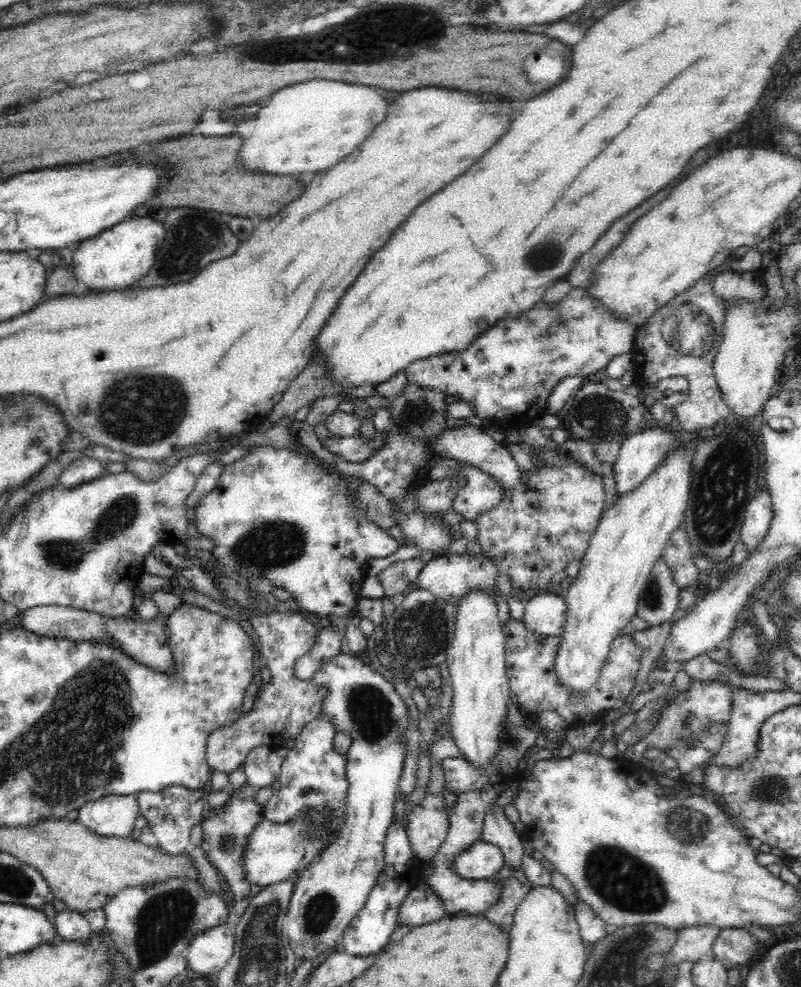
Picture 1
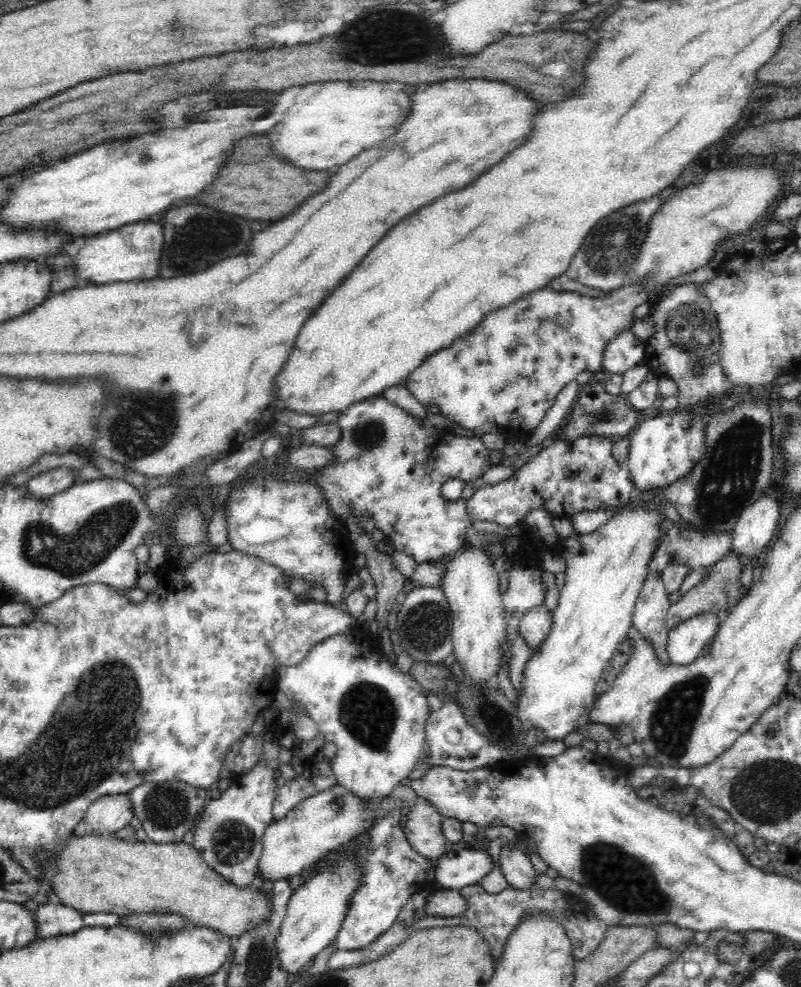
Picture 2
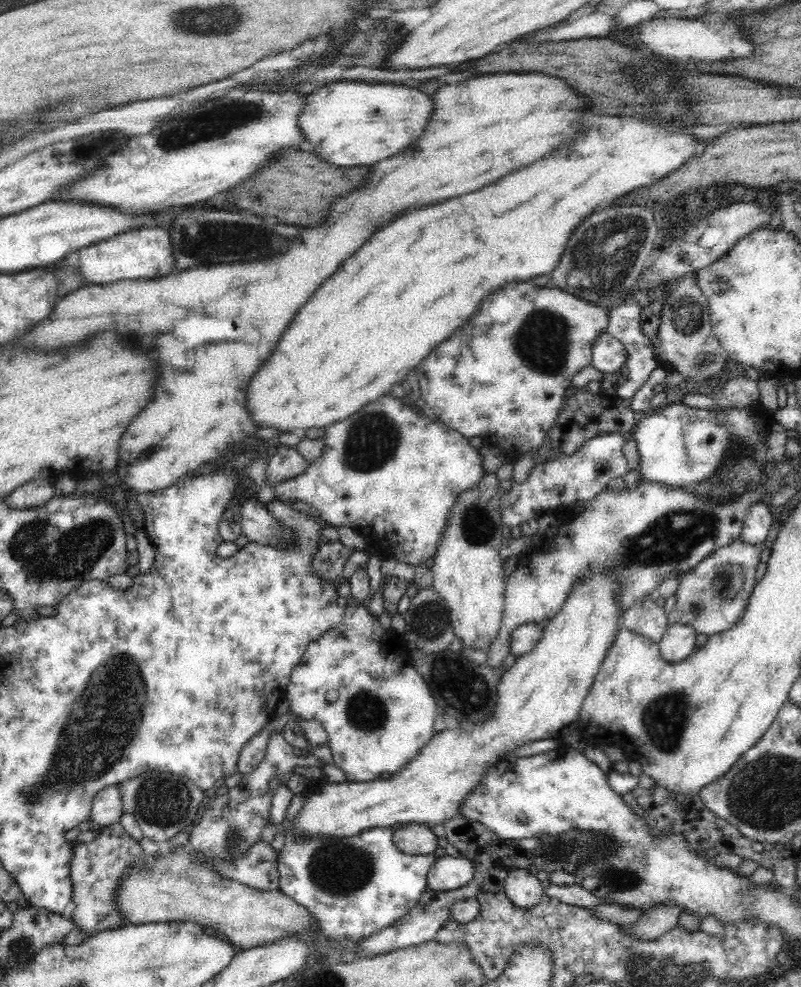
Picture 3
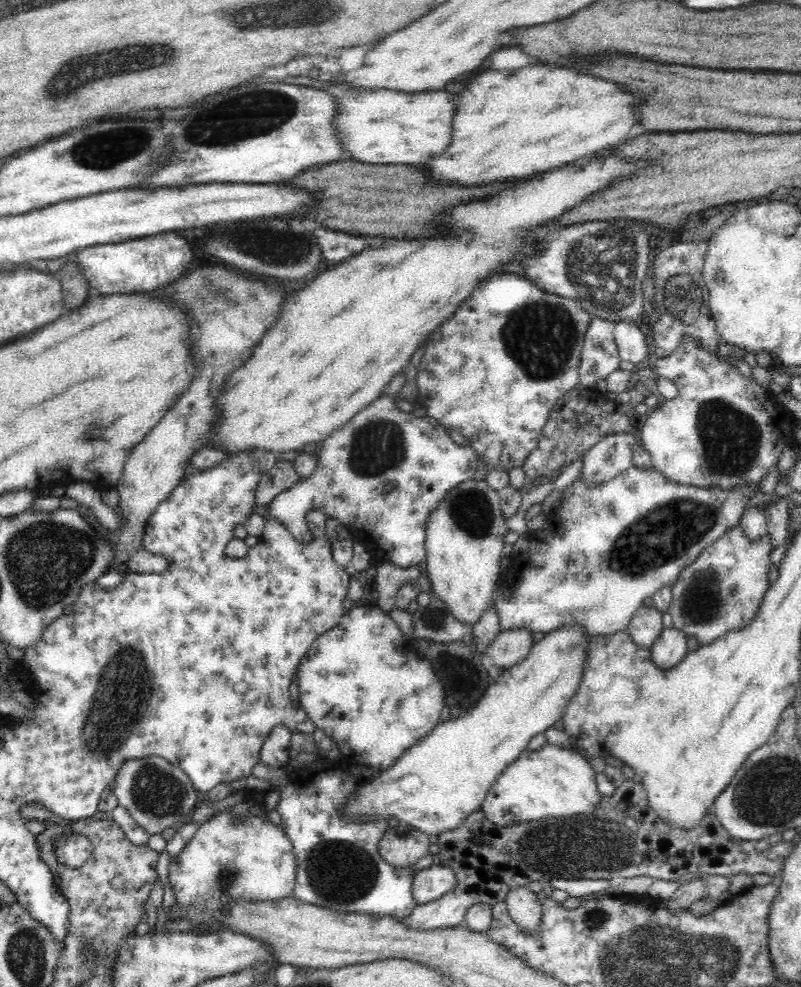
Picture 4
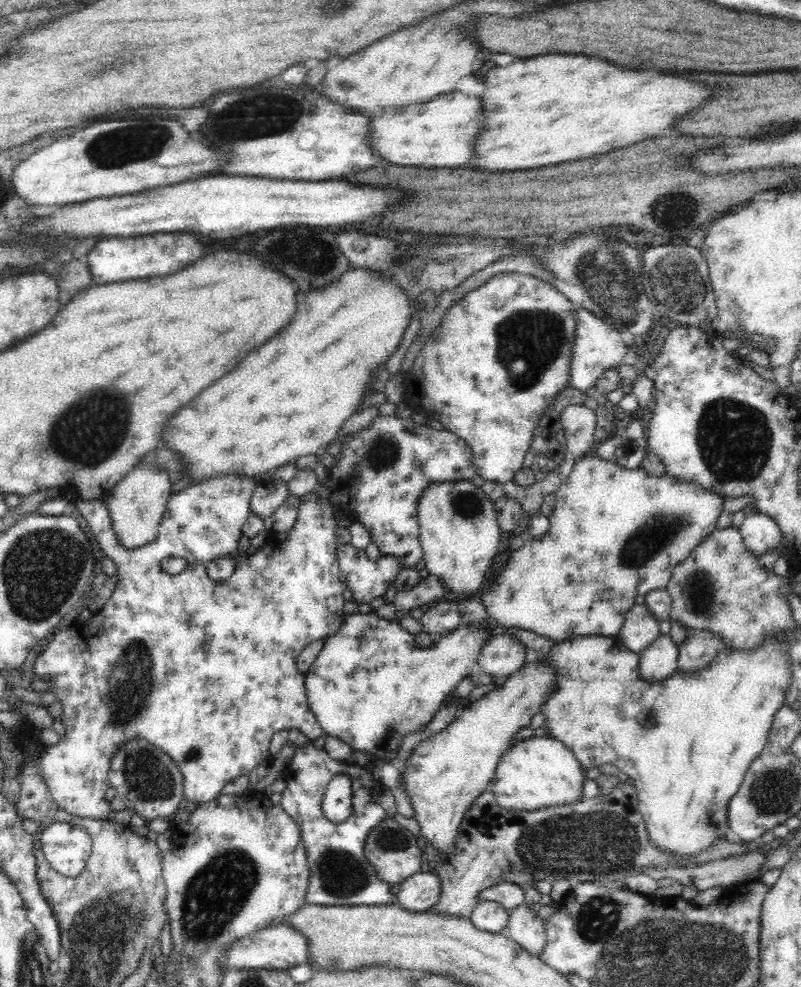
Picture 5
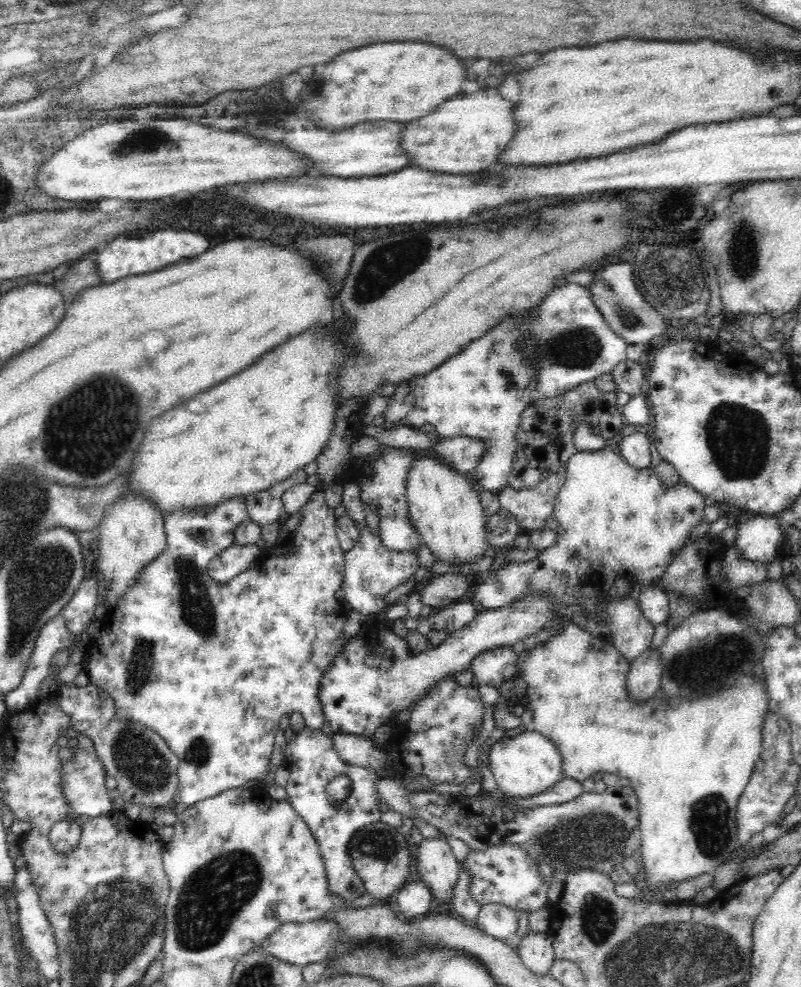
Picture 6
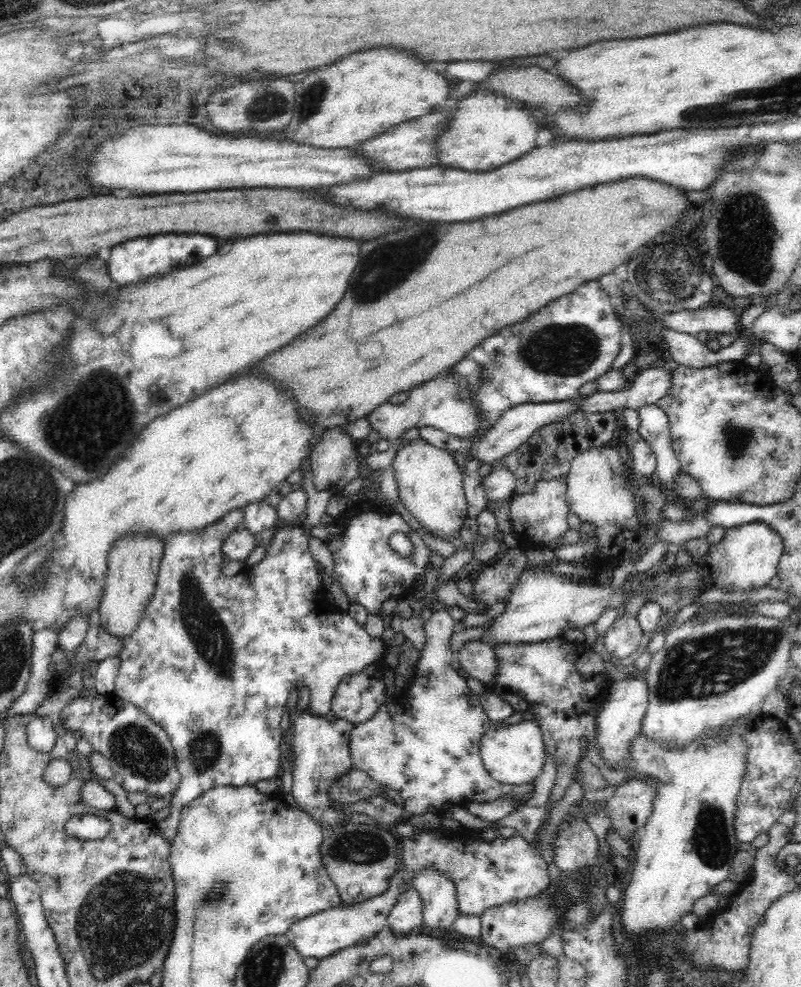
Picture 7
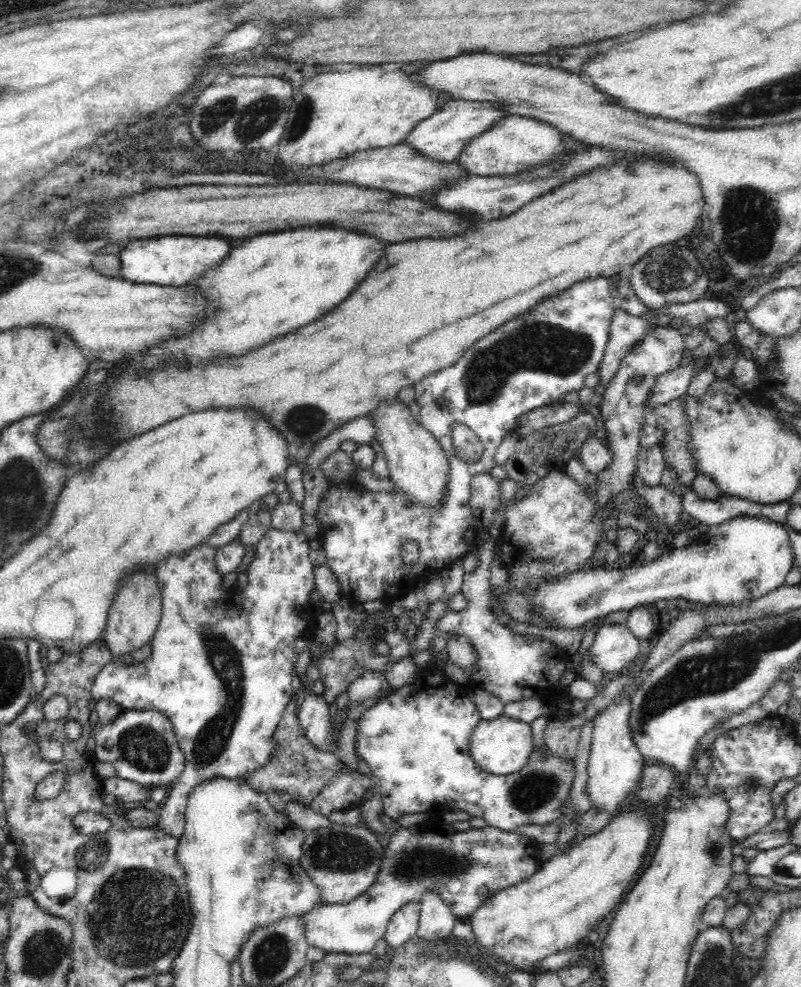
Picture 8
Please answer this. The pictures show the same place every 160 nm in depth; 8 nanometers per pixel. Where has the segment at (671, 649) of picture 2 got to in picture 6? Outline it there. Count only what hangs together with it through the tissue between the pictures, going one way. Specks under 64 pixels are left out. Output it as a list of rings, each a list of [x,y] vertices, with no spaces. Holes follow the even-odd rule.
[[[648,650],[636,660],[630,661],[626,674],[626,693],[630,704],[643,705],[654,698],[660,686],[662,661],[658,660],[658,650]]]

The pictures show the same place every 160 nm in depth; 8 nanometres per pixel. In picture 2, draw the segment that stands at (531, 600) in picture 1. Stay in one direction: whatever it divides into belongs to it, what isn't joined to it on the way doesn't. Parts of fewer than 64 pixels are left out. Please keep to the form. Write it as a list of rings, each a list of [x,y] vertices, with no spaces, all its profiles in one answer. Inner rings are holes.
[[[535,606],[521,618],[517,634],[524,639],[530,650],[534,650],[546,641],[550,632],[550,622],[552,615],[546,606]]]

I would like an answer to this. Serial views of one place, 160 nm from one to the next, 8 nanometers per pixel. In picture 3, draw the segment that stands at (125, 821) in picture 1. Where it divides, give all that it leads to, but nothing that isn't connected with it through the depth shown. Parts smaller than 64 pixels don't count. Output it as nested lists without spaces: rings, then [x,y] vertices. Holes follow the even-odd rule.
[[[116,785],[108,786],[98,792],[92,801],[91,815],[88,820],[98,826],[108,826],[119,822],[122,816],[122,801],[119,788]]]

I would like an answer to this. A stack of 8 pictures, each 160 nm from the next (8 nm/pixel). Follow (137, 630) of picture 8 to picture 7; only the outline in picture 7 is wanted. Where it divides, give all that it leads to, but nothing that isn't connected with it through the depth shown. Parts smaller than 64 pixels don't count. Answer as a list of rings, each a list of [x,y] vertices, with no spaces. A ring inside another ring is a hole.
[[[126,536],[120,538],[114,550],[109,552],[106,585],[98,608],[101,624],[108,634],[120,639],[128,638],[138,628],[141,618],[145,617],[145,608],[158,584],[164,544],[154,536]]]

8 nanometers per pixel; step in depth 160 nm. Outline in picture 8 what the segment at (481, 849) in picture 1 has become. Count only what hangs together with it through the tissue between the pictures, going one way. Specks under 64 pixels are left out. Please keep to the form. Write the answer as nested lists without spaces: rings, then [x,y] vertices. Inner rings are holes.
[[[408,903],[393,914],[384,936],[389,947],[397,949],[416,935],[420,911],[420,904]]]

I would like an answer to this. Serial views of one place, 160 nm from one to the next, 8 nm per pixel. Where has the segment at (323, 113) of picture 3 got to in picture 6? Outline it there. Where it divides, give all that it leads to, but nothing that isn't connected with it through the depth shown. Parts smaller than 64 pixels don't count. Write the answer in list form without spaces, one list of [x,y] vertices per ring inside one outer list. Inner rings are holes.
[[[481,88],[477,92],[468,95],[459,94],[457,97],[443,102],[438,108],[432,112],[432,114],[426,115],[424,118],[418,120],[411,120],[405,126],[405,132],[401,134],[401,147],[409,154],[409,159],[412,161],[411,166],[419,167],[420,169],[447,174],[469,174],[486,172],[492,165],[497,163],[501,157],[501,154],[505,151],[505,148],[509,145],[510,141],[513,141],[514,135],[517,133],[514,128],[514,116],[512,116],[515,106],[511,101],[505,100],[496,88]]]

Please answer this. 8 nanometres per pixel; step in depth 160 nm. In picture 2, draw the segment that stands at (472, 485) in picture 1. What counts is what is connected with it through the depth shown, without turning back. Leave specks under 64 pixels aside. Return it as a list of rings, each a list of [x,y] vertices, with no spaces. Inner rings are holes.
[[[604,436],[577,438],[574,442],[559,439],[516,470],[511,477],[493,486],[472,491],[468,502],[471,520],[500,524],[507,529],[524,525],[526,516],[537,509],[548,510],[552,518],[562,518],[582,511],[607,510],[611,506],[629,502],[632,492],[630,471],[613,457],[614,439]]]

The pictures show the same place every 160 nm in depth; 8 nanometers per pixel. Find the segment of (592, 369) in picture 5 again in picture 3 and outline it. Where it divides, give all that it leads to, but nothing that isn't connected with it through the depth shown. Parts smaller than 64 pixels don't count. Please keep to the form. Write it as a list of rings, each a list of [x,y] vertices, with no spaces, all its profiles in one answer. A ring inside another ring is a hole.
[[[604,330],[594,338],[590,354],[590,364],[603,373],[620,371],[626,362],[626,349],[618,339]]]

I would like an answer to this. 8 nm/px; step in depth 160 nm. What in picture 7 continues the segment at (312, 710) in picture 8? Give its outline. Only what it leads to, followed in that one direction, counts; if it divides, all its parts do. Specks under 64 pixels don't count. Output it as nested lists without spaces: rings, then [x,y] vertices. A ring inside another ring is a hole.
[[[309,706],[300,710],[293,722],[294,740],[292,740],[291,752],[295,756],[295,761],[293,762],[292,796],[299,808],[317,820],[323,828],[332,829],[350,816],[348,811],[333,810],[330,807],[332,800],[326,795],[326,792],[331,783],[335,782],[334,778],[346,774],[353,767],[349,751],[353,724],[342,718],[336,718],[333,722],[328,721],[324,716],[316,716]]]

